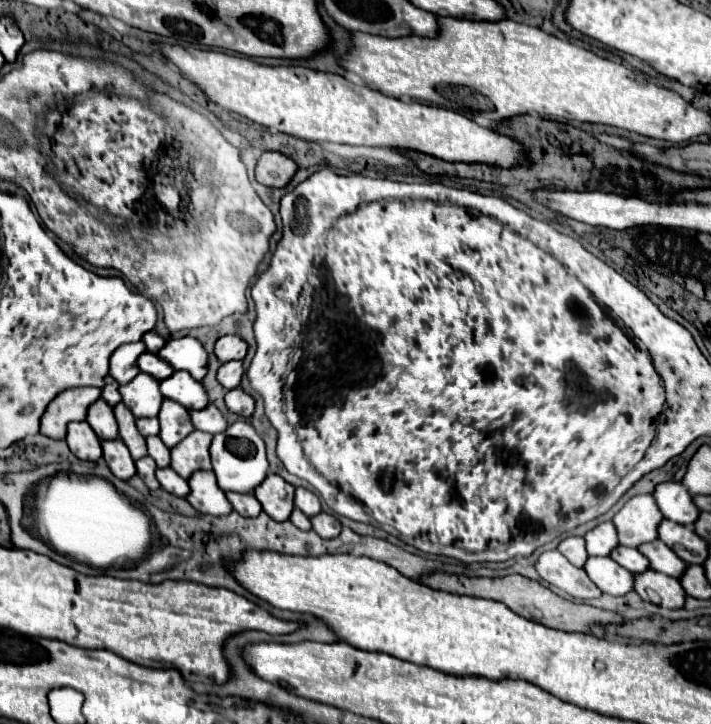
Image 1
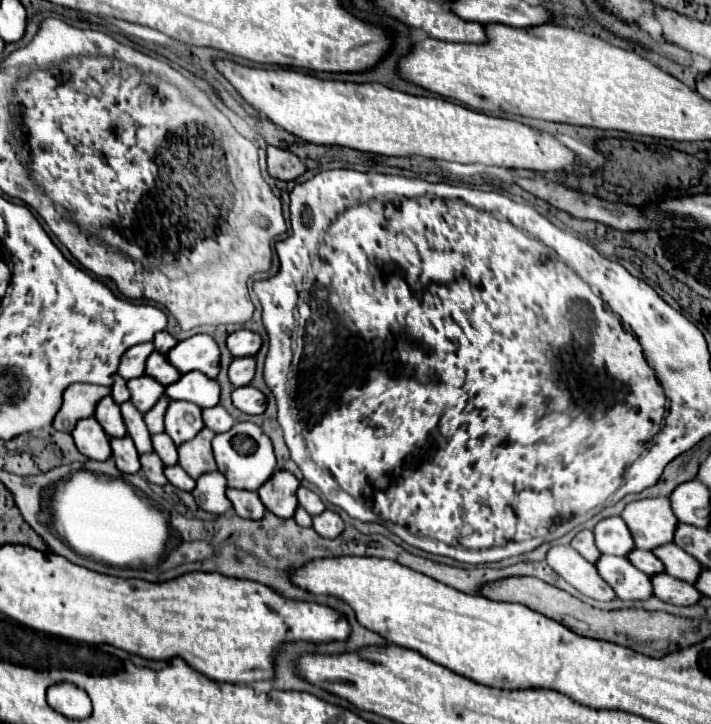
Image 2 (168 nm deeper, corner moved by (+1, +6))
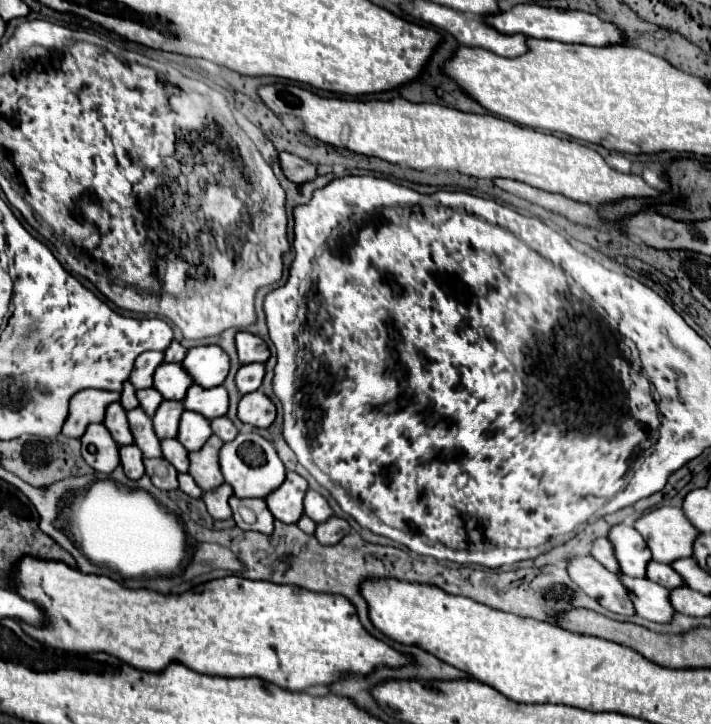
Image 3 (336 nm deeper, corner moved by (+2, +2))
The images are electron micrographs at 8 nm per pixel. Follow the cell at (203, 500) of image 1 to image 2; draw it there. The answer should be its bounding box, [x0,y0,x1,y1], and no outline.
[192,471,232,515]

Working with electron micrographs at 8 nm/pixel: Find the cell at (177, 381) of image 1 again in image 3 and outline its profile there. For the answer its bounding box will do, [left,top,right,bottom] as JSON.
[183,383,229,419]

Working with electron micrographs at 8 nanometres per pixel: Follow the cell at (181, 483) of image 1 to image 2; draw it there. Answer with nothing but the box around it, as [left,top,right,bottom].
[164,465,196,491]

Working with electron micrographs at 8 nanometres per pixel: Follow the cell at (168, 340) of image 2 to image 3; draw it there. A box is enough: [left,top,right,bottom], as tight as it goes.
[165,341,187,363]

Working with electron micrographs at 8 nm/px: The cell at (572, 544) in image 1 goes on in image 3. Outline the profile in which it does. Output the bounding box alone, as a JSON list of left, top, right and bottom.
[591,537,619,573]

